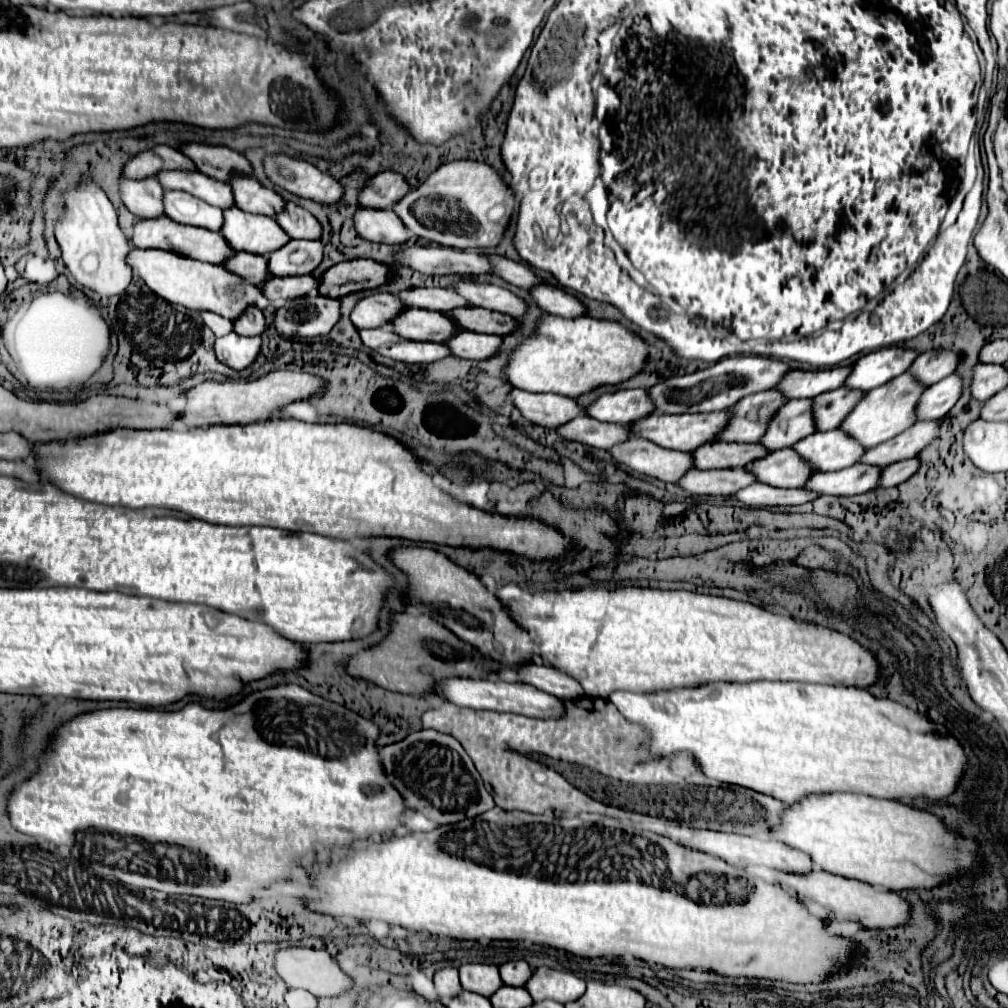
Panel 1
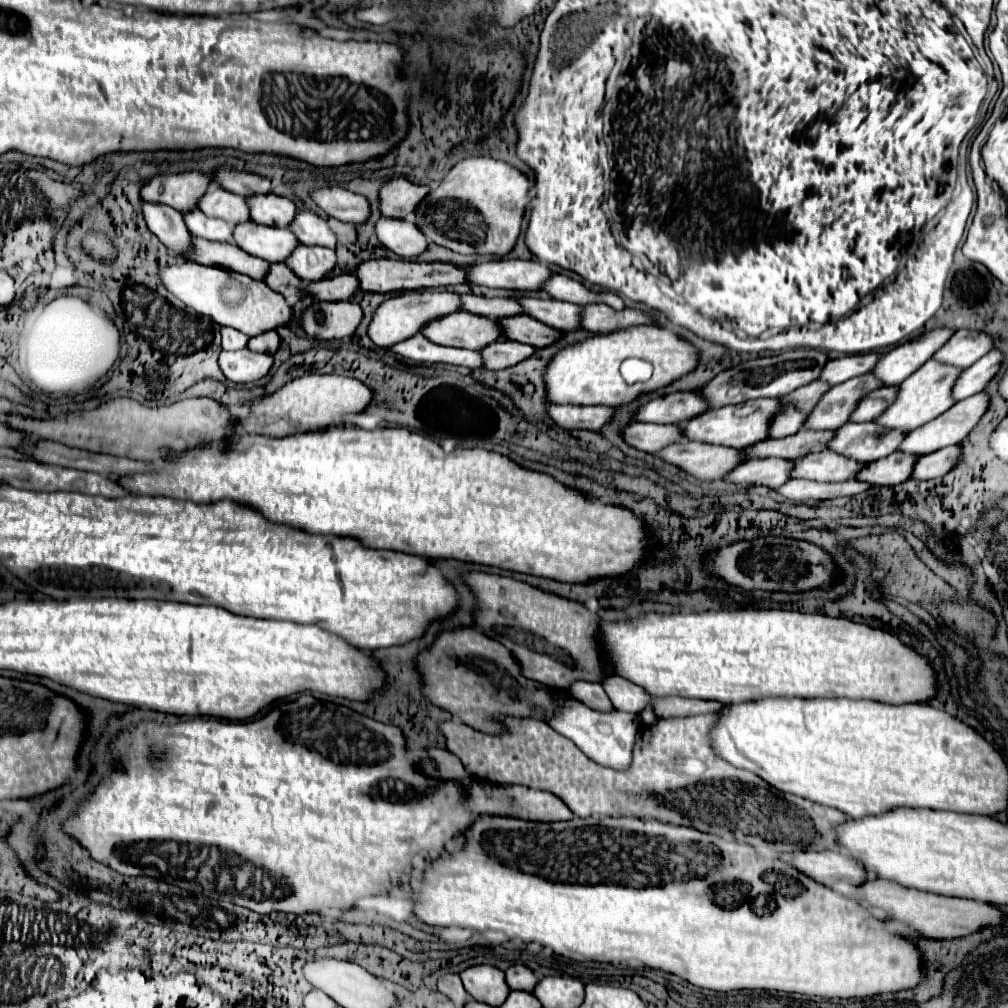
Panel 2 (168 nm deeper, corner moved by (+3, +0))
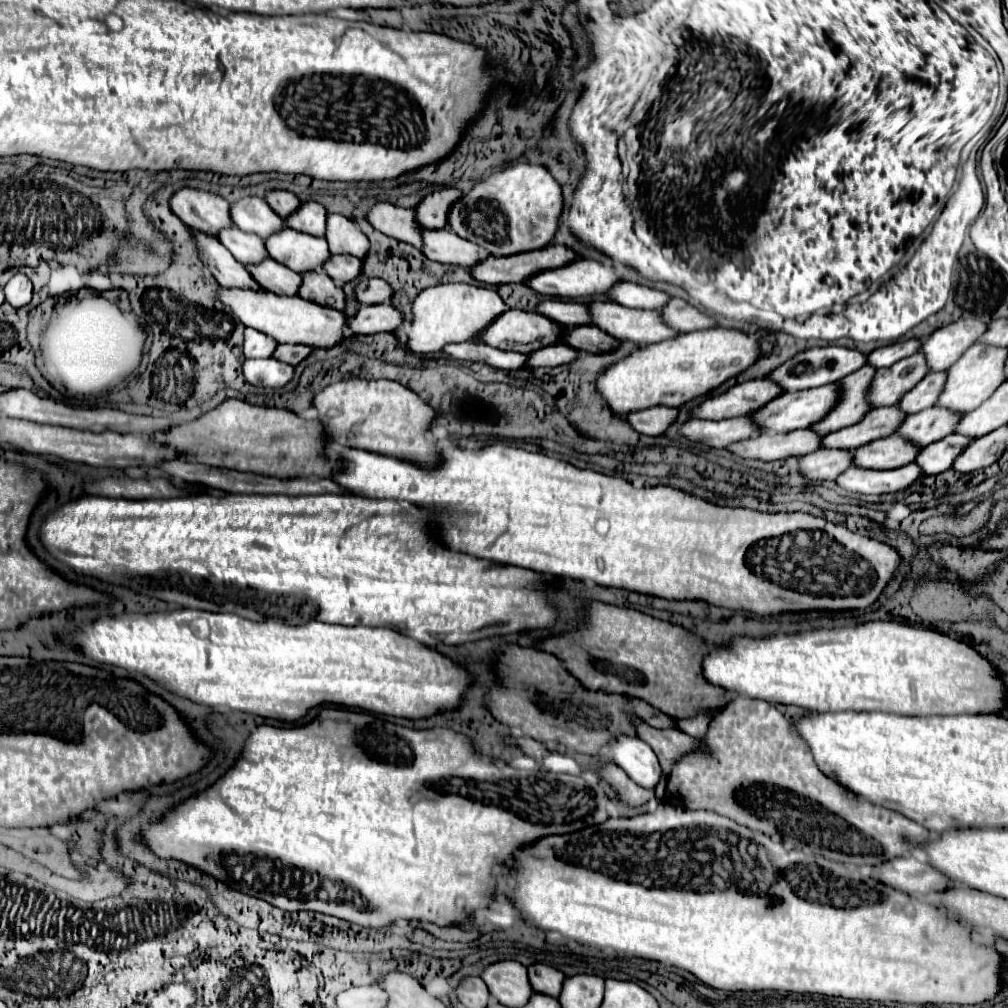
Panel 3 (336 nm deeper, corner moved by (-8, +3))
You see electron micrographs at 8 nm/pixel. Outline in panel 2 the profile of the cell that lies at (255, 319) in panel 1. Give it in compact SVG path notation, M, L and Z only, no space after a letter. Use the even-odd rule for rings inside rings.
M268 331L264 335L258 335L258 337L252 337L250 343L248 343L248 349L250 351L258 351L258 353L270 353L274 355L280 347L280 337L276 331Z

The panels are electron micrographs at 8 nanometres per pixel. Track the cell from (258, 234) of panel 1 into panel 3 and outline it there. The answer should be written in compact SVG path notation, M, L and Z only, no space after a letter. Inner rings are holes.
M281 228L281 232L273 232L265 240L265 248L269 256L295 272L317 270L331 254L325 238L307 236L303 232L295 232L293 228Z

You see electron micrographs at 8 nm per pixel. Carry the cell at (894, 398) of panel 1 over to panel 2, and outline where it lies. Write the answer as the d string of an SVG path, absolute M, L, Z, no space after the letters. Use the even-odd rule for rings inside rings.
M930 359L916 373L912 373L904 383L900 383L900 391L898 391L896 401L892 403L892 407L888 407L876 419L876 423L882 427L888 427L888 429L914 431L916 427L936 419L938 415L942 415L944 411L948 411L956 403L952 399L952 387L954 387L954 383L962 371L964 371L962 367L954 367L948 363L940 363L936 359Z

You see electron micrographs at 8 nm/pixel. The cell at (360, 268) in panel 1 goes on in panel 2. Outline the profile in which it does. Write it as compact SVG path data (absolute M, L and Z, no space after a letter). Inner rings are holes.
M376 259L362 263L356 269L356 275L360 279L362 291L376 291L376 293L388 293L388 291L408 291L408 289L430 289L430 287L444 287L444 285L458 285L468 283L468 275L464 267L452 265L452 263L414 263L414 261L394 261L394 259Z

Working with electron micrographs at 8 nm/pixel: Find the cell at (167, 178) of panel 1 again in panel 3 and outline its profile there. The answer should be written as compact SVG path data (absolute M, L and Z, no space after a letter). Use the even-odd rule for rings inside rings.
M247 196L231 204L231 220L237 228L253 232L261 238L283 228L283 220L271 210L271 206L257 196Z

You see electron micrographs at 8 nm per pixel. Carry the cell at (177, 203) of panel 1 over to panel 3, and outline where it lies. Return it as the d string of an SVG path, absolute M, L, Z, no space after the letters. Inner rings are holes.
M235 226L223 228L223 232L219 232L219 242L241 264L257 264L263 258L267 258L267 250L265 250L263 238L253 236L251 232L243 232L243 230L235 228Z

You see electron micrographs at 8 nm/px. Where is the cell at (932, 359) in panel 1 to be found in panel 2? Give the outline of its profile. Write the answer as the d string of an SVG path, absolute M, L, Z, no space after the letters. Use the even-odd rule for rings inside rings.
M958 329L956 335L934 355L942 363L952 363L956 367L970 367L982 355L986 355L994 347L994 339L984 331Z

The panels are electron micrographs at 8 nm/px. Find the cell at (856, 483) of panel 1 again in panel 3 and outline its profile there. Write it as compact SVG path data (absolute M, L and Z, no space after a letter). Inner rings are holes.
M951 434L945 436L943 440L931 442L929 446L921 448L919 454L915 456L913 464L919 464L919 468L923 468L923 474L939 474L945 472L947 468L951 468L955 456L969 444L969 438L959 436L959 434Z

